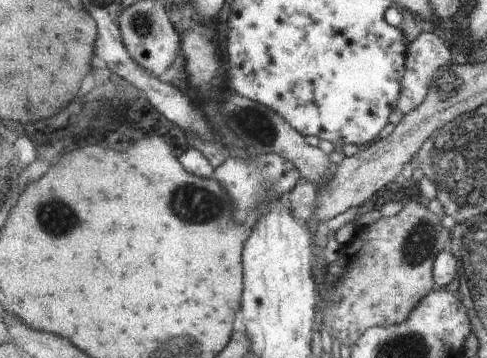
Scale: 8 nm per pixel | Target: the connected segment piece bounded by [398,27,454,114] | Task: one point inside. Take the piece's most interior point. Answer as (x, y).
(426, 53)

